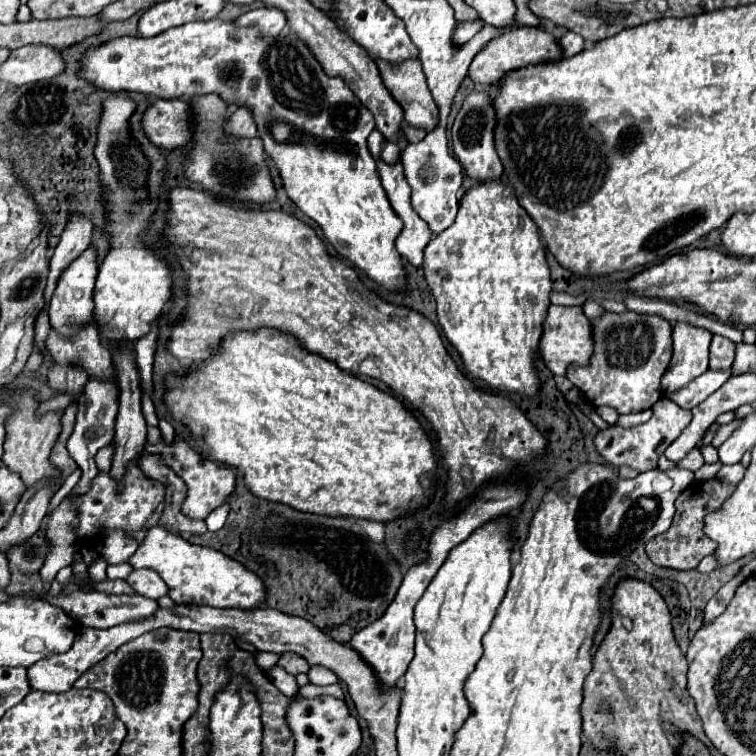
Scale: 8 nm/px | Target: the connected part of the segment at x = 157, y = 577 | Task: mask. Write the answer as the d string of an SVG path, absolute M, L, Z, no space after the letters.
M154 526L146 532L138 550L128 558L128 564L132 564L132 568L150 568L150 570L132 570L126 582L134 588L136 594L154 600L166 596L168 592L168 596L176 604L206 604L214 608L250 610L256 608L258 602L266 598L266 588L256 574L244 570L244 566L240 566L238 562L232 562L232 558L218 554L218 550L190 544L184 538L160 526Z

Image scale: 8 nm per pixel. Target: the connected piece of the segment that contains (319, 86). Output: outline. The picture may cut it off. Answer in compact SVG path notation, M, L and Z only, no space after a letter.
M220 18L192 22L152 38L122 36L92 48L82 58L80 76L108 92L140 92L166 100L218 94L230 106L248 108L258 126L258 136L264 142L264 152L274 160L288 198L322 228L336 252L366 272L370 280L388 290L406 286L402 260L394 248L402 222L388 202L376 160L366 146L366 138L374 130L374 118L342 78L324 74L320 62L298 36L262 36L256 26L236 26Z

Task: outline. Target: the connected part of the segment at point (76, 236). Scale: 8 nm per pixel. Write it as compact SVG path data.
M74 214L62 236L60 236L60 242L50 258L50 274L48 274L48 286L46 286L46 302L48 298L52 296L52 290L56 288L56 282L58 282L58 276L60 272L74 260L78 258L80 252L84 252L90 242L92 242L92 230L94 230L94 224L88 220L88 218L82 218L78 214Z

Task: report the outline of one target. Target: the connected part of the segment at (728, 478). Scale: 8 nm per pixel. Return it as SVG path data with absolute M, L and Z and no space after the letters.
M732 464L732 466L722 466L718 472L718 478L730 484L738 484L746 474L746 468L742 464Z

